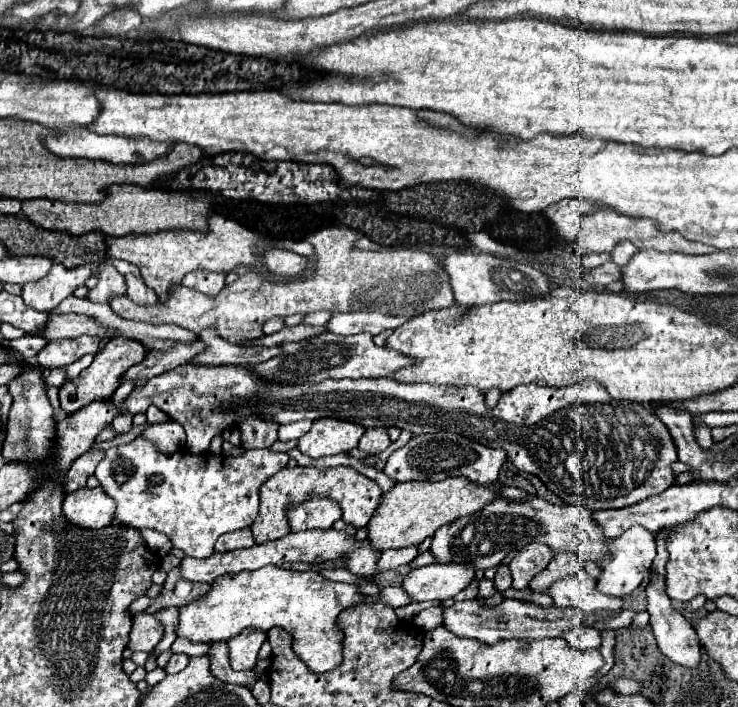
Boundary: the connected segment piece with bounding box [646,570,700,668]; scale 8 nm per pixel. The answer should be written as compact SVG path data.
M654 570L650 572L650 582L646 586L646 596L648 596L648 612L650 612L650 624L658 642L658 648L664 656L668 656L672 662L686 666L686 668L694 668L700 662L700 644L698 644L698 636L694 632L694 628L690 626L690 622L686 620L684 614L676 612L672 608L672 600L666 594L666 578L664 576L654 576Z

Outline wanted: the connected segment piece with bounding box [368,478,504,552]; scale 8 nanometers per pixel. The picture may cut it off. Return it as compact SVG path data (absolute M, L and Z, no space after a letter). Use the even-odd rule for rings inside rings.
M446 478L442 482L404 482L396 484L388 494L382 494L376 516L372 516L370 544L376 552L402 546L420 546L426 538L432 538L442 524L454 522L456 518L480 512L486 504L500 498L500 488L504 484L494 482L490 486L474 484L466 478Z

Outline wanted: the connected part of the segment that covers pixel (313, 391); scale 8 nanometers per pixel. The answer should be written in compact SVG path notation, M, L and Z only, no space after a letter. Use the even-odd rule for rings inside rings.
M178 366L156 378L150 378L144 388L134 388L126 400L124 408L130 414L146 412L148 406L158 406L172 420L180 422L188 434L188 452L204 454L210 440L224 428L242 422L248 414L262 414L278 424L314 418L338 418L350 420L364 428L372 426L396 426L400 430L410 430L412 434L434 434L438 430L458 432L470 440L476 440L488 448L502 448L508 452L508 460L522 472L538 476L556 496L568 504L586 504L592 510L604 508L624 508L636 504L648 496L666 490L674 474L670 464L676 460L676 446L658 420L658 416L646 406L628 400L612 400L602 384L594 380L582 380L572 388L546 388L546 386L518 386L500 396L496 408L486 408L484 394L478 388L452 388L434 384L400 384L392 378L376 380L326 380L316 386L276 386L260 382L250 376L244 366Z

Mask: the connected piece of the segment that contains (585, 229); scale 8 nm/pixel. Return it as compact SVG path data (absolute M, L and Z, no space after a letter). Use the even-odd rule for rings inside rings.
M600 210L592 216L586 216L582 220L582 232L576 236L576 242L584 248L584 252L612 252L618 242L628 240L632 242L638 250L658 250L658 252L680 252L680 254L690 254L690 256L700 256L700 254L712 254L716 248L710 248L702 242L690 242L686 240L680 232L662 232L656 228L655 222L649 218L634 219L622 214L616 214L614 210Z

